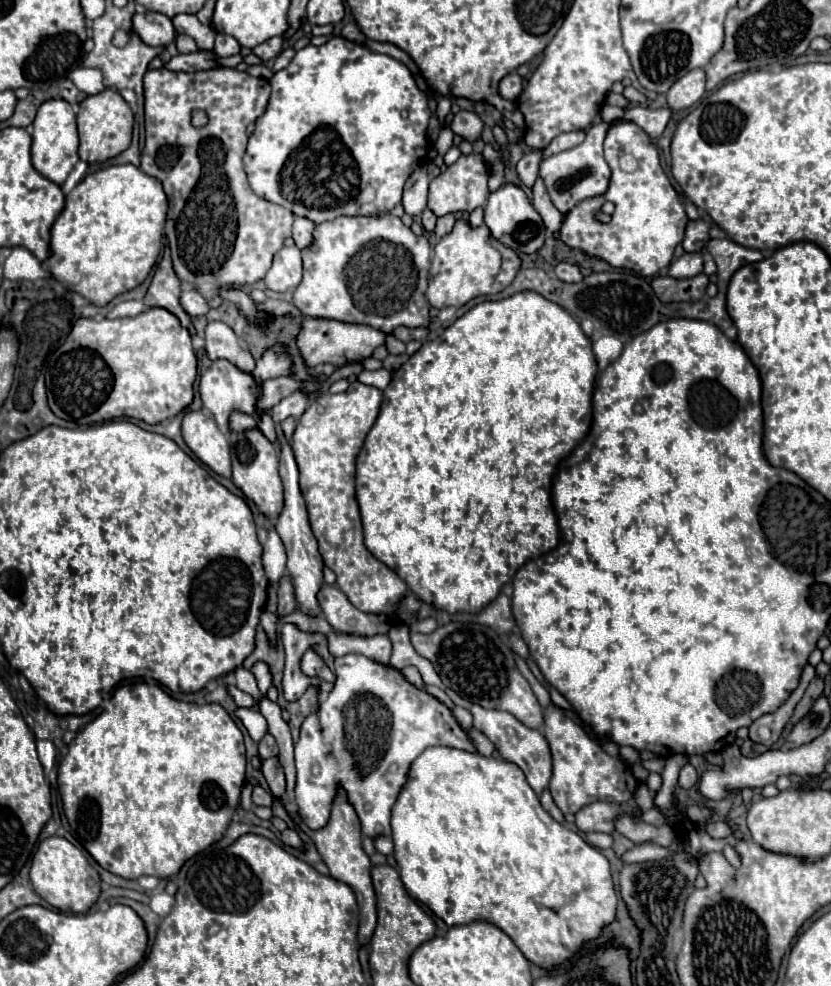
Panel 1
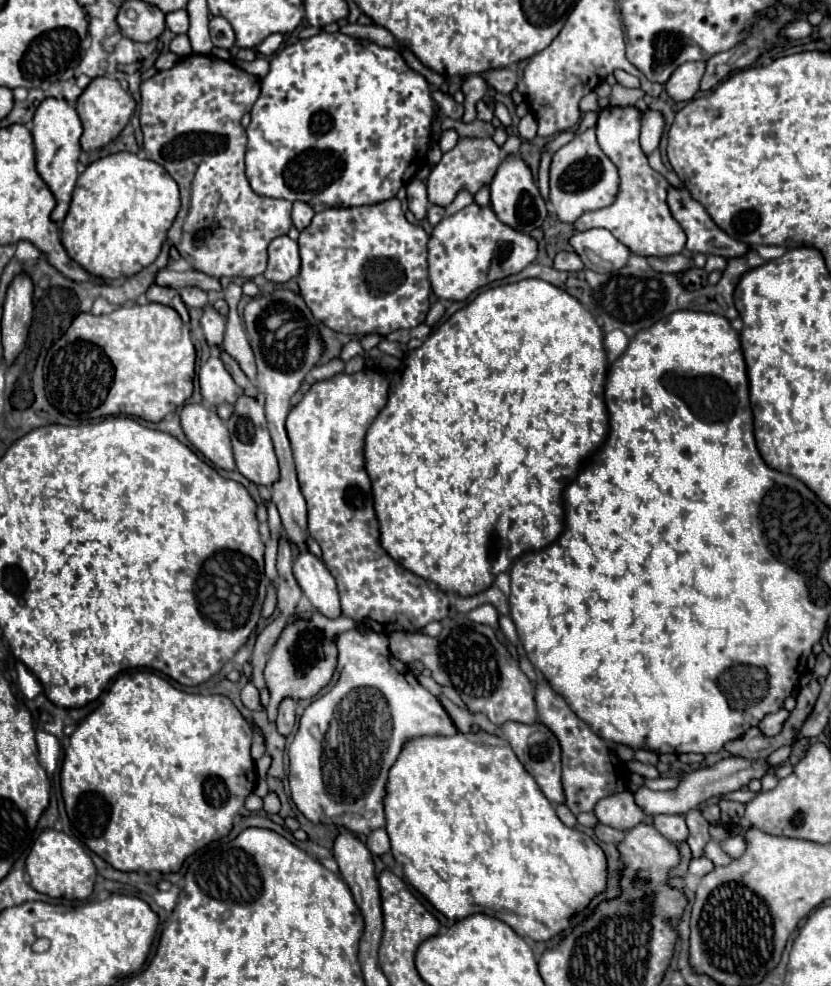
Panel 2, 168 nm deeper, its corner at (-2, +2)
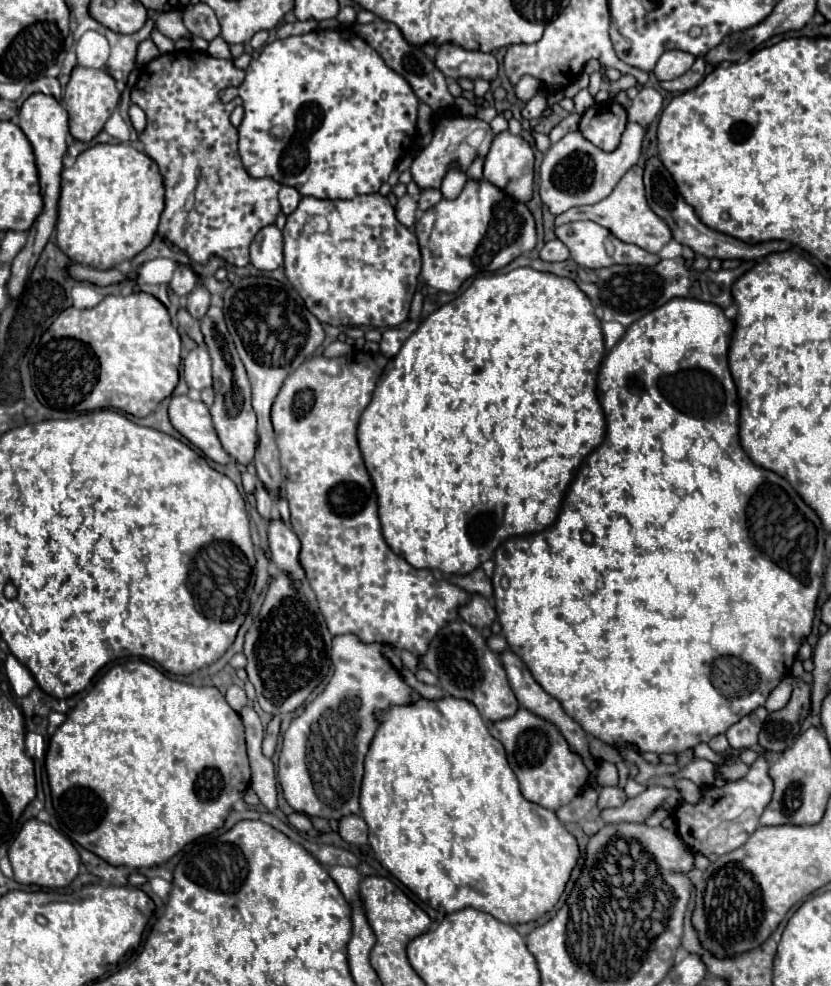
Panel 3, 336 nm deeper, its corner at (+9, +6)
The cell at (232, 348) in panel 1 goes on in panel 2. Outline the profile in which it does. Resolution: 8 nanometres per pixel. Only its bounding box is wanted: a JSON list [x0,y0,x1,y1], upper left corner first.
[201,304,225,350]

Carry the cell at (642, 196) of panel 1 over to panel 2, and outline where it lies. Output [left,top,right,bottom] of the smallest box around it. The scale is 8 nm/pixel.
[573,106,685,256]

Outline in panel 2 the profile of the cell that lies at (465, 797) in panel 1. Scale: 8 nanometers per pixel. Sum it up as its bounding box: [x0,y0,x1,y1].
[383,730,607,940]

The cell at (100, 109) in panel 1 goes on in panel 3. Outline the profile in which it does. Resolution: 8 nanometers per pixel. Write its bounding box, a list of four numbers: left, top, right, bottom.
[62,66,120,142]

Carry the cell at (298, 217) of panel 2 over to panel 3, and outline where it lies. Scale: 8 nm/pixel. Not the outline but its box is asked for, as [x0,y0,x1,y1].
[278,186,300,216]

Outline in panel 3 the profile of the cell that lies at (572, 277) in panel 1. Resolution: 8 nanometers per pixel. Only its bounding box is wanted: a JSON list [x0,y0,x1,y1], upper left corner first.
[540,240,570,262]

